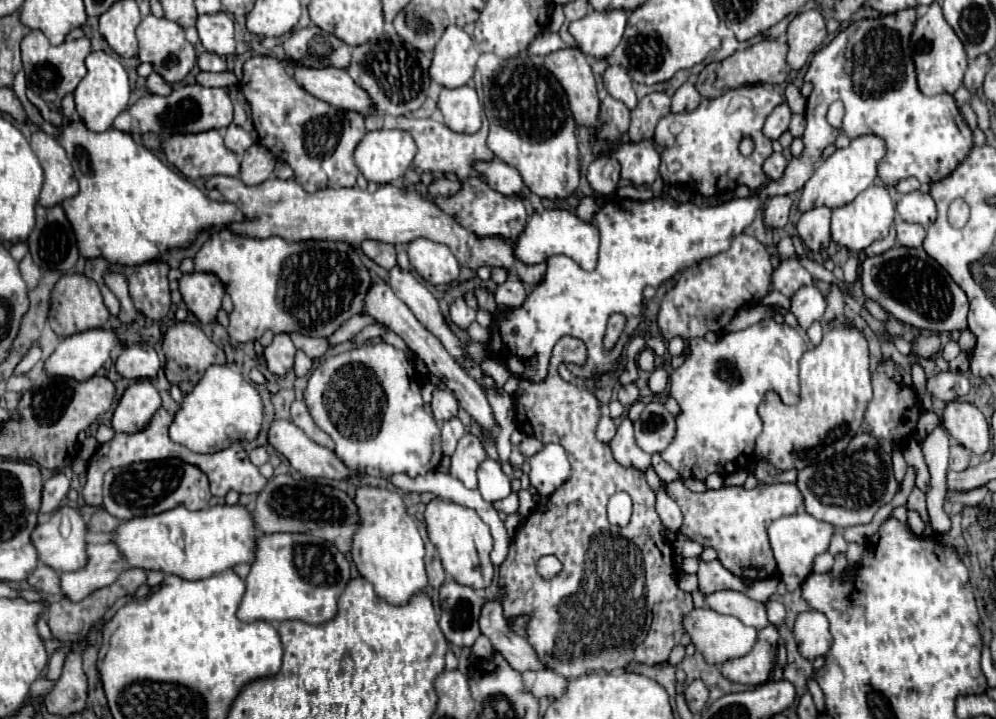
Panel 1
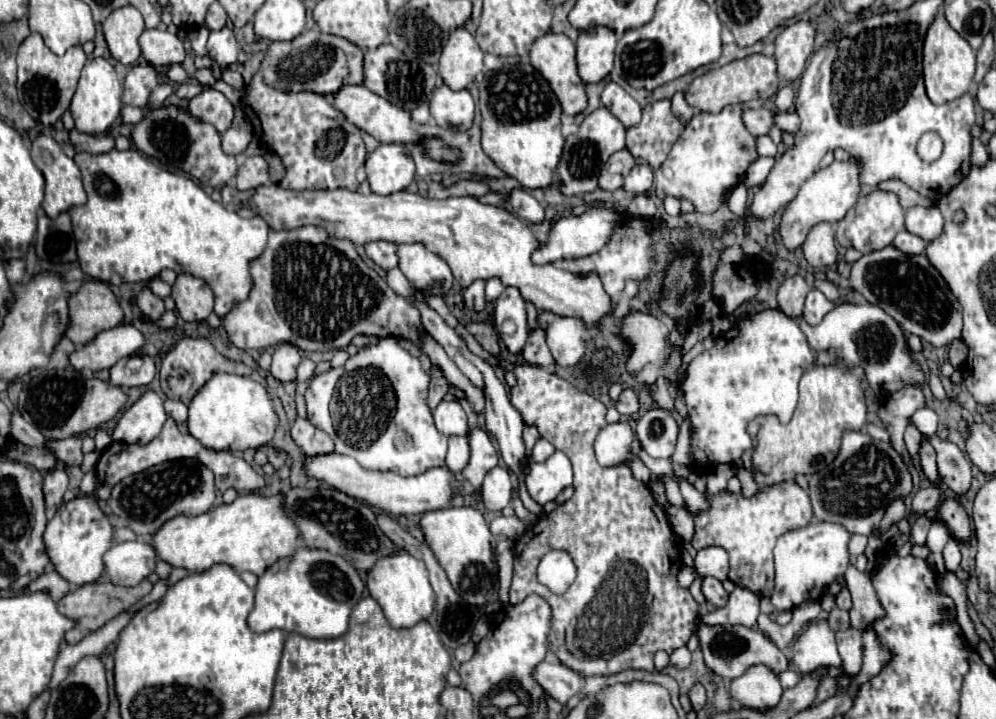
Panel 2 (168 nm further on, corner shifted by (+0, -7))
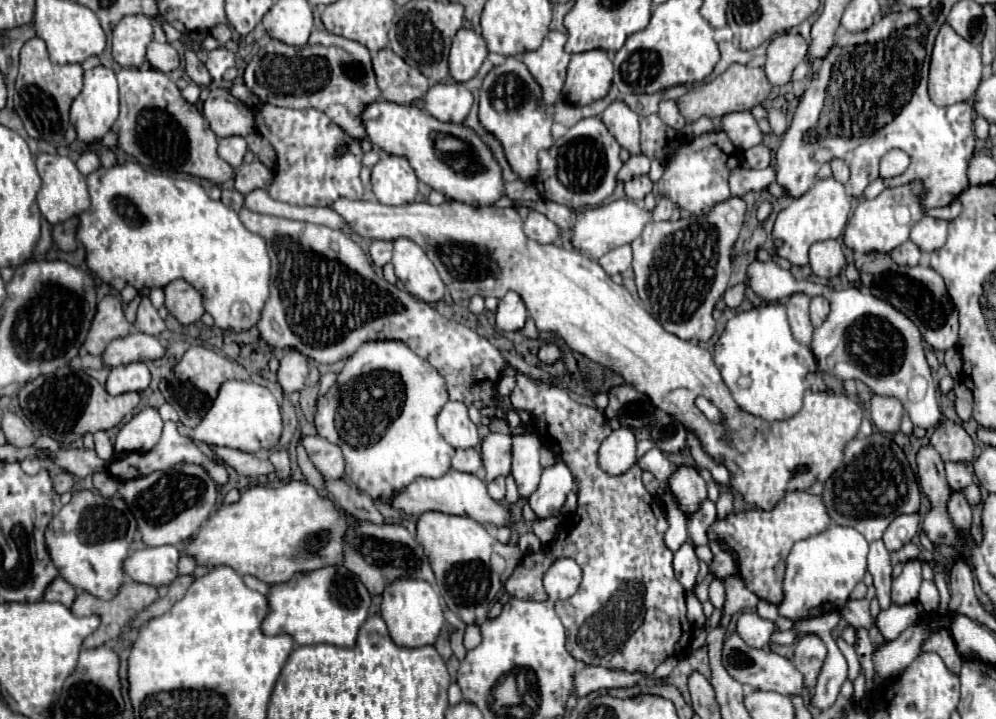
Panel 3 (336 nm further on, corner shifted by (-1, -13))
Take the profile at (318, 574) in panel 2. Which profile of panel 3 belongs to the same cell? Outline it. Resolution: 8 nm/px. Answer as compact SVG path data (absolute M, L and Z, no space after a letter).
M324 566L298 572L288 582L272 584L268 592L268 616L262 622L264 634L290 634L296 644L334 644L352 648L356 634L368 618L370 594L356 574L344 566Z

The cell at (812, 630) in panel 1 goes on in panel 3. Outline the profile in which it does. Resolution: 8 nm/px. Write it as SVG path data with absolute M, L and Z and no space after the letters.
M806 634L798 640L798 644L794 646L794 666L802 672L804 676L804 686L808 690L814 688L816 684L816 676L824 664L826 658L826 644L814 636L814 634Z

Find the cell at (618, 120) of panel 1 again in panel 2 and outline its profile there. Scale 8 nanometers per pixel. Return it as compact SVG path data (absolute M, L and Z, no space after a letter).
M597 108L581 122L579 130L565 138L563 156L555 168L555 176L559 178L559 192L565 196L577 196L585 192L593 192L599 188L599 174L609 156L617 150L625 148L625 126L605 108Z

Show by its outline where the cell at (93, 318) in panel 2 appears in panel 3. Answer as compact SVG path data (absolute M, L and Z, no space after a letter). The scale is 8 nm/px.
M108 294L108 296L104 296L98 302L96 316L92 320L92 326L88 330L86 342L82 346L92 356L100 356L104 352L104 348L108 346L110 340L126 336L126 334L130 334L130 330L132 330L132 326L124 318L122 302L116 296Z

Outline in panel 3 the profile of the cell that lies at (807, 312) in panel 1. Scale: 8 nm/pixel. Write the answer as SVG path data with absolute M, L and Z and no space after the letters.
M814 296L812 302L810 302L810 320L812 320L812 326L818 328L826 320L828 312L830 312L830 302L824 296Z

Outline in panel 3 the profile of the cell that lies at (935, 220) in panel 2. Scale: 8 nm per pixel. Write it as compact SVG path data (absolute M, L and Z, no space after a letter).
M924 216L910 230L910 240L922 252L934 252L934 250L942 248L944 242L946 242L946 226L948 224L944 220L938 220L938 218L932 218L932 216Z

